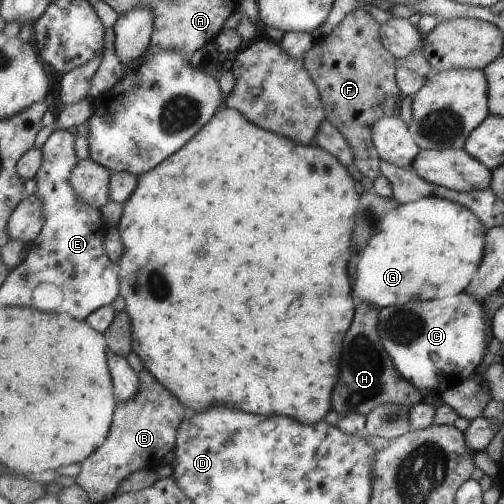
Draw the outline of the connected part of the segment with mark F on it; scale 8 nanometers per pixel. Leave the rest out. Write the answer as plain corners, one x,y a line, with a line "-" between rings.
355,9
330,35
316,40
304,58
305,68
321,92
326,118
347,137
354,150
354,165
373,182
382,175
374,126
384,116
397,114
404,96
395,76
399,62
383,44
381,25
367,10

